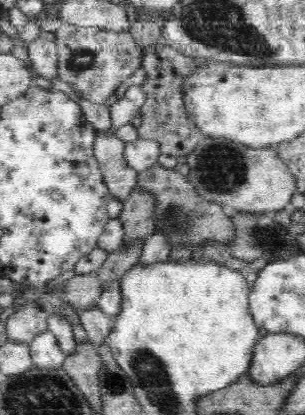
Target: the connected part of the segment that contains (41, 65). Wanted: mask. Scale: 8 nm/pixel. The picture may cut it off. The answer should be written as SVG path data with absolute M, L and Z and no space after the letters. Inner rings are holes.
M38 30L33 41L26 45L33 69L47 81L58 77L58 54L55 33Z

